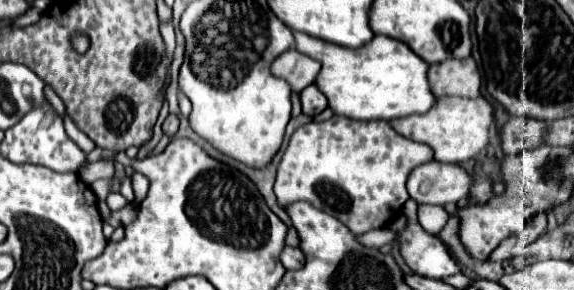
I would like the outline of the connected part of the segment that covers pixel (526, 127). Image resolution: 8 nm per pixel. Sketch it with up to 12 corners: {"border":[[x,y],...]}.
{"border":[[509,118],[501,128],[505,154],[543,144],[545,122]]}

